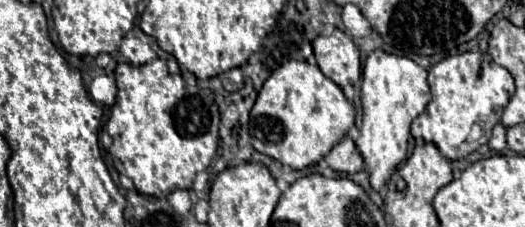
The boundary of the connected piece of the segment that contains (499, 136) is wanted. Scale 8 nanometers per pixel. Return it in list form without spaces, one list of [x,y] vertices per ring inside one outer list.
[[[495,124],[493,128],[493,136],[489,140],[489,148],[491,150],[497,150],[497,152],[503,152],[507,146],[507,140],[505,140],[505,126],[503,124]]]

